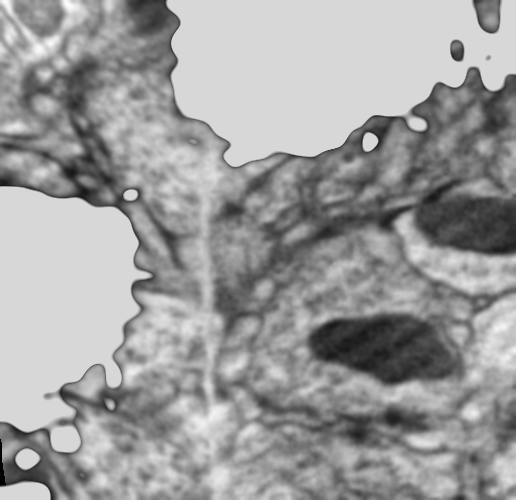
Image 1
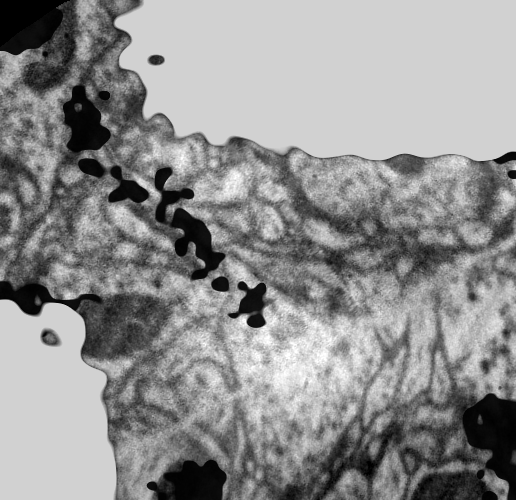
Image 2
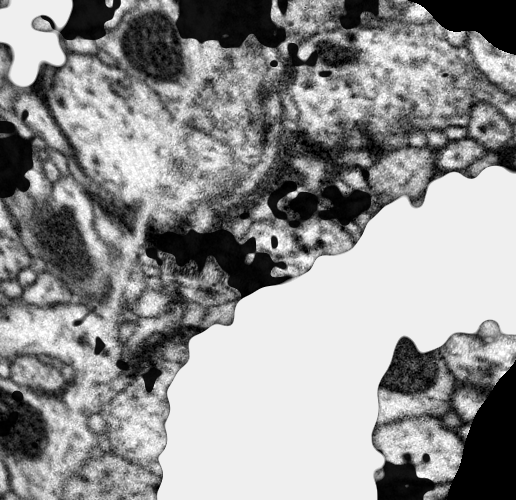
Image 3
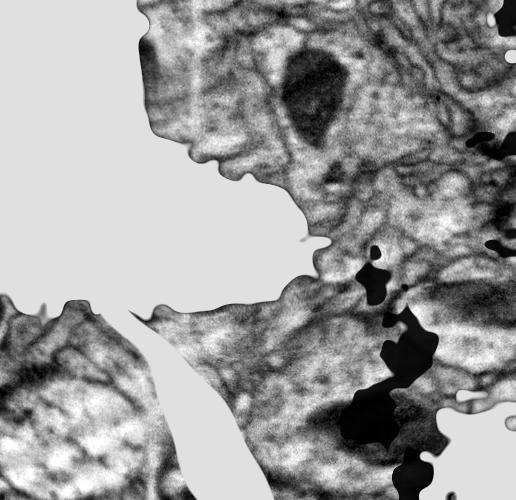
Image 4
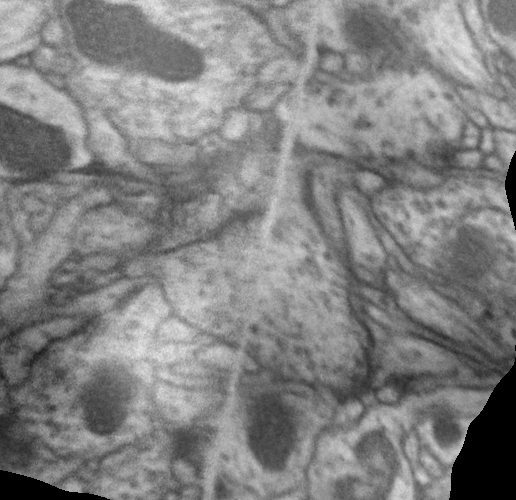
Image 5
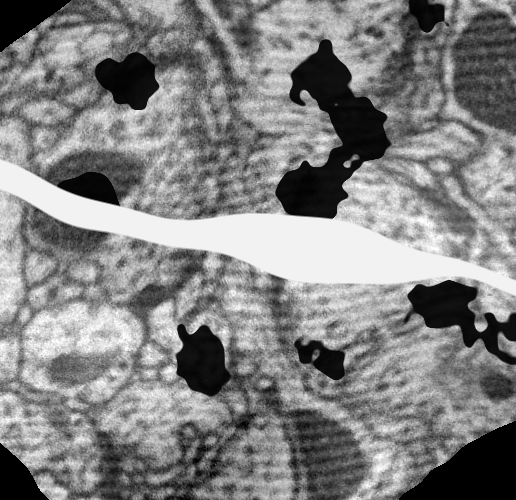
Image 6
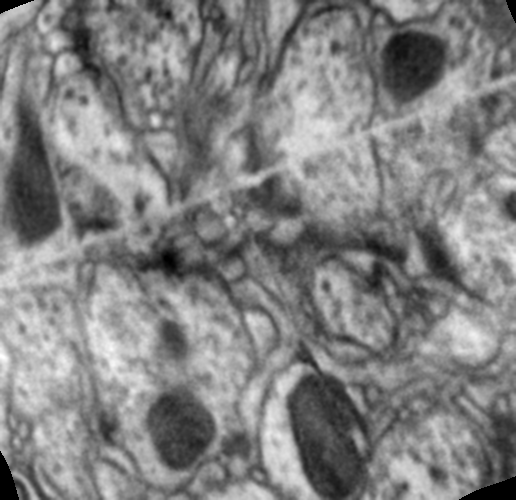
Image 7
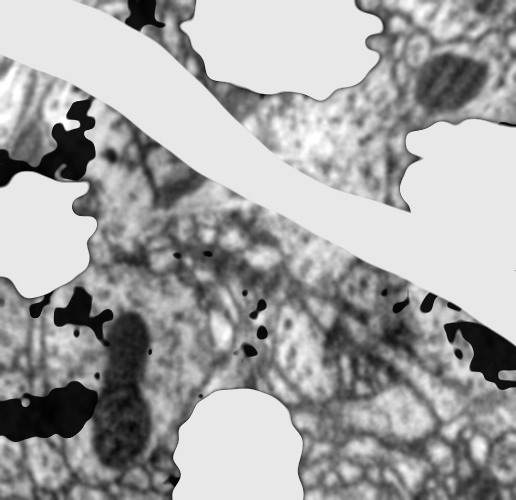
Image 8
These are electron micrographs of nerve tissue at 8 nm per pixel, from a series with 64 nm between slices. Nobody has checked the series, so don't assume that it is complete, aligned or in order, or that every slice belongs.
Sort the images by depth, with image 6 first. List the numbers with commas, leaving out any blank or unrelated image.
6, 4, 2, 1, 5, 8, 7, 3

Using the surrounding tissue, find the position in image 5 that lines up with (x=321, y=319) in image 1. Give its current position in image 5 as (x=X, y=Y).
(x=184, y=86)

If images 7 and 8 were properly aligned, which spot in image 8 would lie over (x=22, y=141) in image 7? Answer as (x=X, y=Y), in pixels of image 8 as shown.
(x=22, y=117)

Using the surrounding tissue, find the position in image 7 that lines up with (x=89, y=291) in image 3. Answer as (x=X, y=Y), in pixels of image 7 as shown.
(x=181, y=178)

